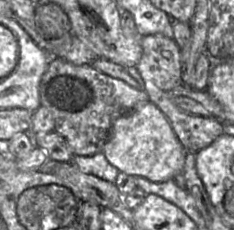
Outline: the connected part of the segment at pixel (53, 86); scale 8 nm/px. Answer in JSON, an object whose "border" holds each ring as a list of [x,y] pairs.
{"border":[[[50,58],[39,86],[40,104],[47,107],[54,120],[54,132],[66,140],[75,156],[101,153],[117,118],[135,108],[138,103],[149,101],[144,89],[136,89],[126,82],[106,75],[91,65],[75,65],[62,58]]]}

